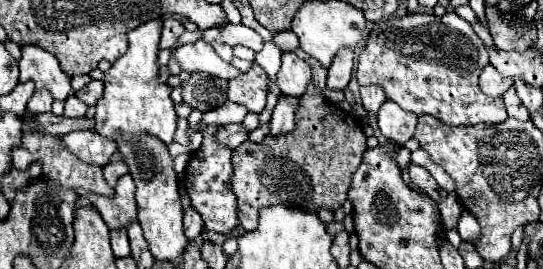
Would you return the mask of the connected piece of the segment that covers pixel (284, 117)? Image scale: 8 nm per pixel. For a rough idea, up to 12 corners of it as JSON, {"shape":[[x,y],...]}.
{"shape":[[281,97],[275,105],[269,135],[295,129],[297,99]]}

